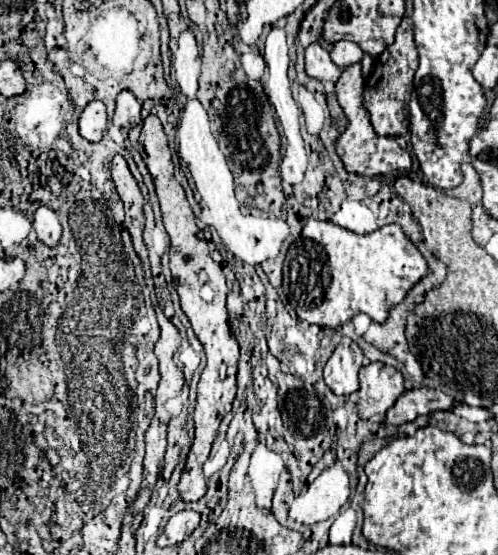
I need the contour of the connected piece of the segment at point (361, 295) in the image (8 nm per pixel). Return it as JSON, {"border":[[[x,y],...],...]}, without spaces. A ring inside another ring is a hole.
{"border":[[[308,218],[304,222],[302,234],[298,240],[288,248],[286,260],[284,260],[284,280],[288,280],[288,302],[296,310],[300,320],[306,320],[308,324],[318,324],[322,328],[336,328],[348,320],[352,320],[356,314],[364,312],[374,322],[382,324],[388,318],[388,312],[392,306],[400,304],[410,288],[418,284],[424,276],[430,274],[428,262],[418,252],[418,248],[406,238],[402,228],[398,224],[388,224],[372,234],[354,234],[346,228],[340,228],[332,222],[320,222],[314,218]]]}

